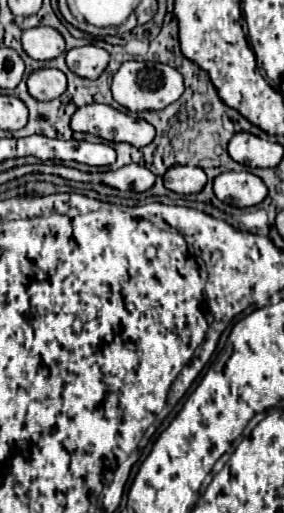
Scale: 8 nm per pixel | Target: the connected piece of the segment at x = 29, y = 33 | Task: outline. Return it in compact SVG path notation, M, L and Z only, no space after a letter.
M35 26L23 32L23 50L35 60L51 60L65 52L63 36L51 26Z

